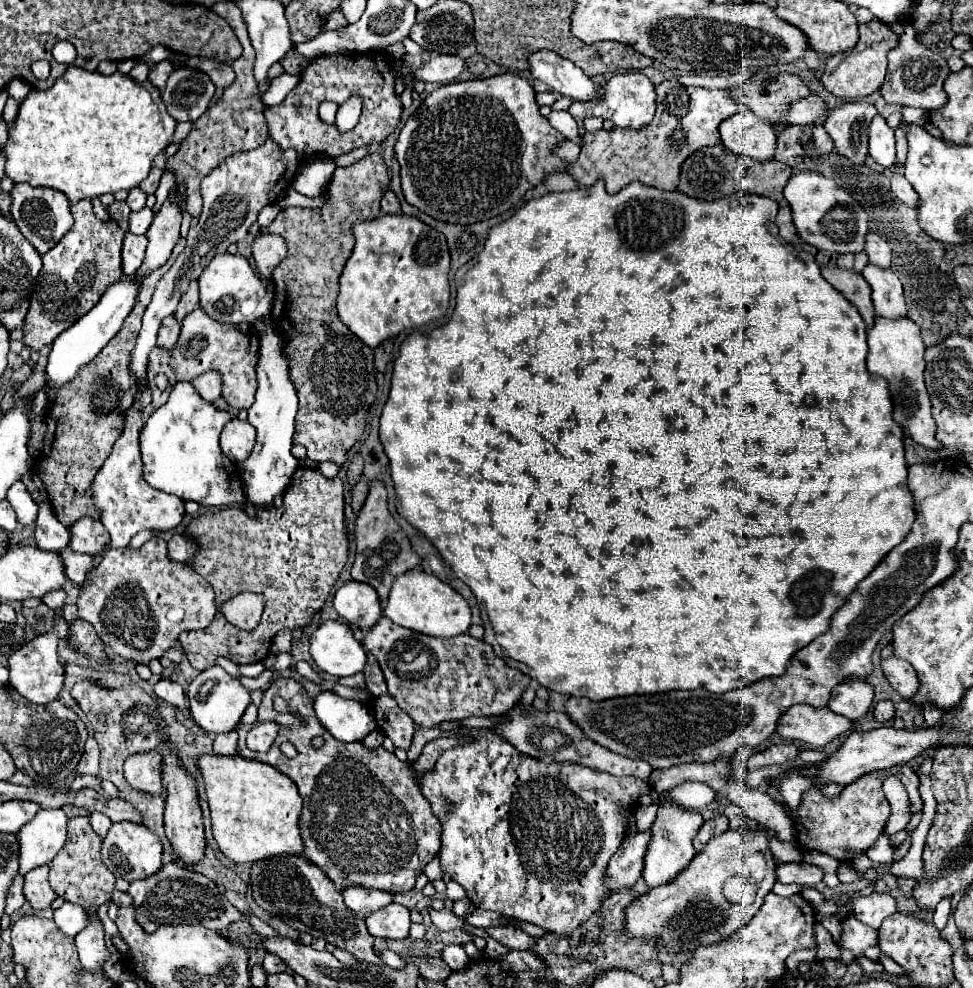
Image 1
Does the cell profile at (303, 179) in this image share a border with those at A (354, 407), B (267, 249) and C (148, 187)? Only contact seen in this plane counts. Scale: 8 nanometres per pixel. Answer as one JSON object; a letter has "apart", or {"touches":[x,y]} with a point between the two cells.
{"A":{"touches":[329,181]},"B":"apart","C":"apart"}

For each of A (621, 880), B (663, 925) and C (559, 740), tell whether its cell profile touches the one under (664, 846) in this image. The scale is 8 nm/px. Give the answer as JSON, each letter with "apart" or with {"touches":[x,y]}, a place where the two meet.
{"A":{"touches":[646,852]},"B":{"touches":[677,875]},"C":"apart"}

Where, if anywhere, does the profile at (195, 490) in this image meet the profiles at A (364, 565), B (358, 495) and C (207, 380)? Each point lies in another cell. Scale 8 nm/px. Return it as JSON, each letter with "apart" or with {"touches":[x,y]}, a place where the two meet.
{"A":"apart","B":"apart","C":{"touches":[200,394]}}

